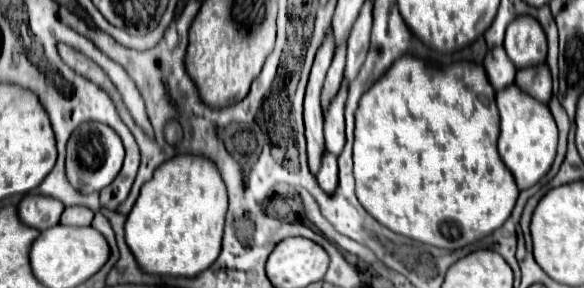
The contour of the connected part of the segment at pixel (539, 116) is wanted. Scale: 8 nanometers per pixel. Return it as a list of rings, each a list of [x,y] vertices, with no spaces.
[[[516,85],[498,91],[496,101],[500,115],[500,135],[497,142],[499,155],[504,159],[504,165],[512,171],[518,189],[528,189],[548,173],[556,157],[558,129],[554,117],[546,103],[528,97],[528,93],[520,91]]]

